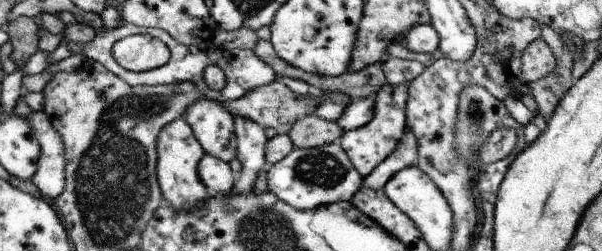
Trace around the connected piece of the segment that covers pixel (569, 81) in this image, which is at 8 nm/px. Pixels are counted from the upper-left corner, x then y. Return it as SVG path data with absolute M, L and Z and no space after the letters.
M541 24L542 39L553 49L557 66L555 71L538 82L528 83L531 96L537 102L537 112L545 122L551 119L557 103L565 96L565 93L576 83L572 75L574 62L573 51L567 49L567 45L561 41L558 33L555 33L549 25Z

